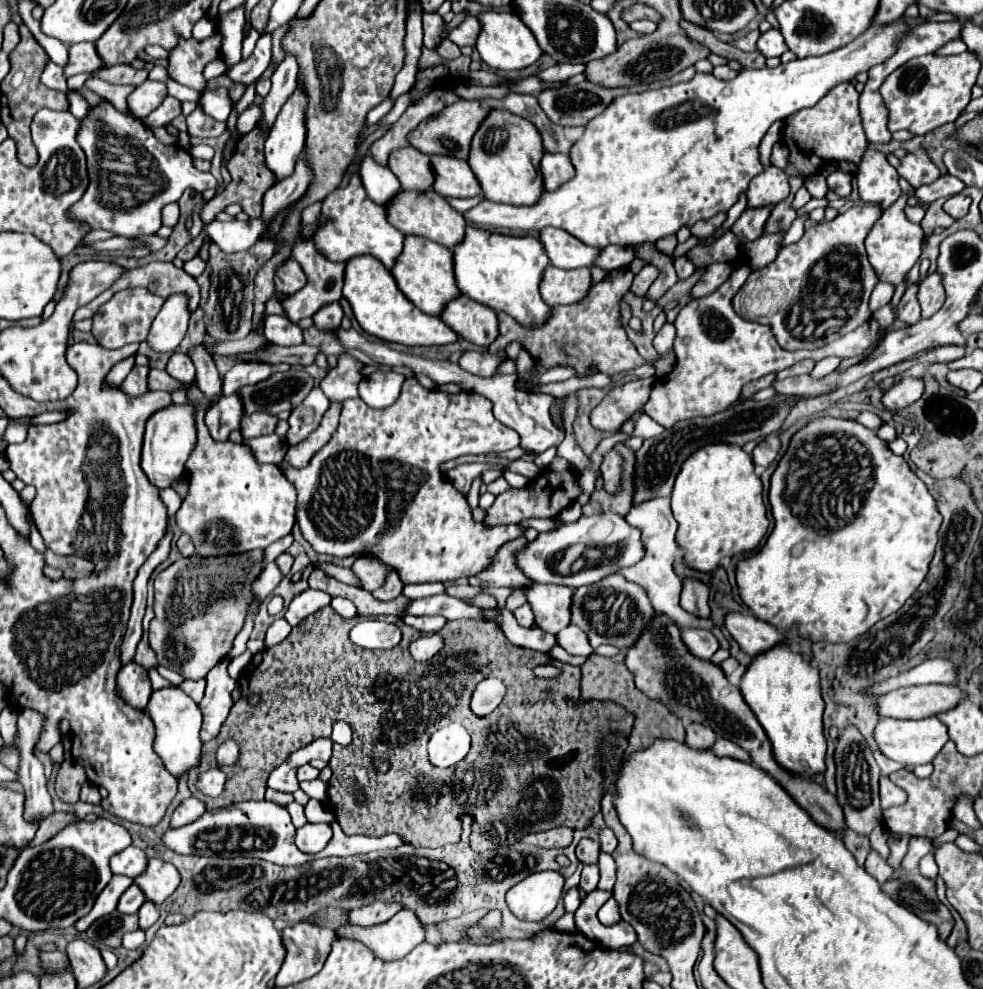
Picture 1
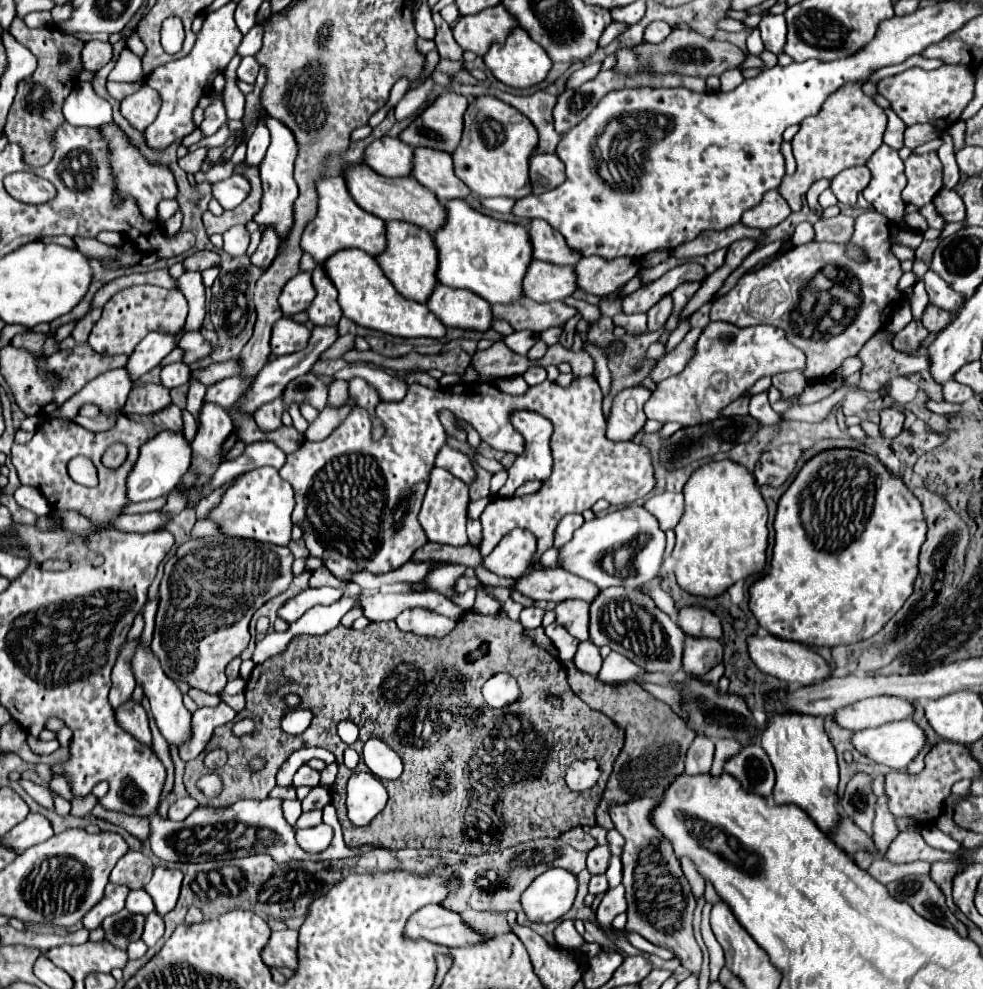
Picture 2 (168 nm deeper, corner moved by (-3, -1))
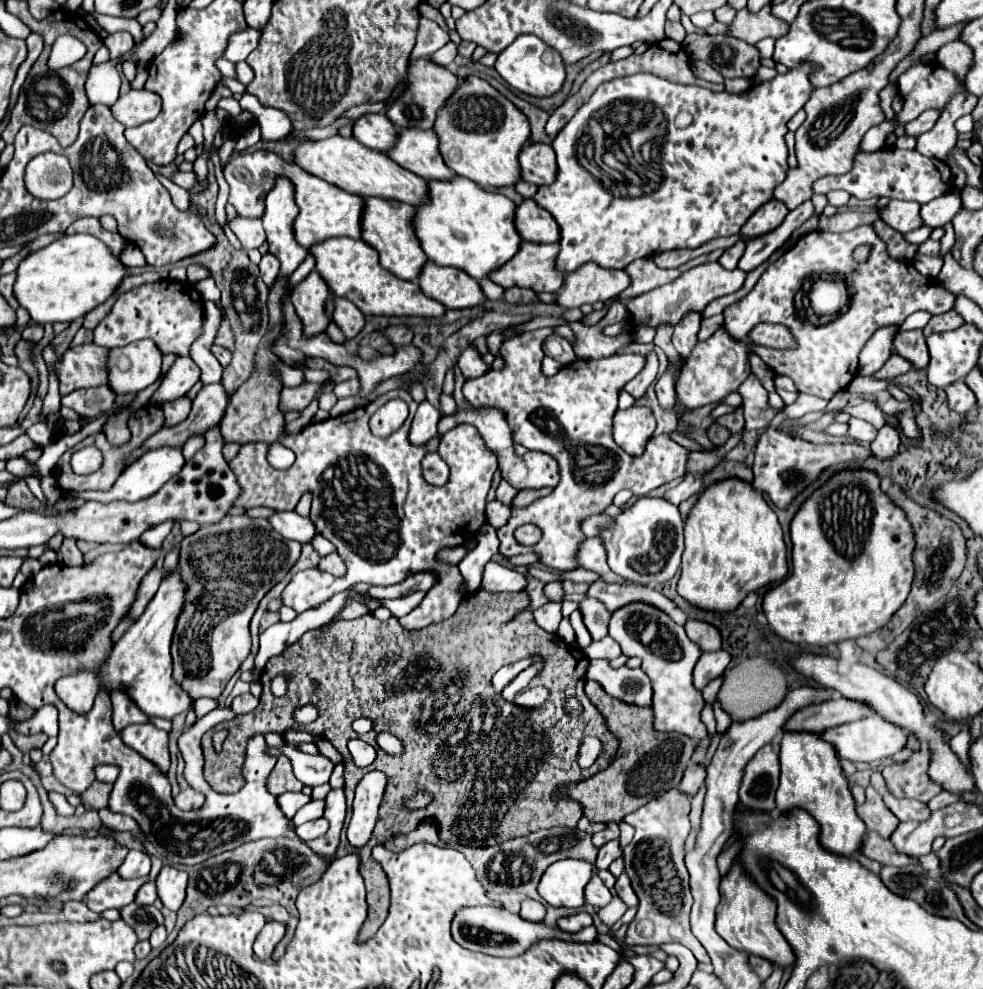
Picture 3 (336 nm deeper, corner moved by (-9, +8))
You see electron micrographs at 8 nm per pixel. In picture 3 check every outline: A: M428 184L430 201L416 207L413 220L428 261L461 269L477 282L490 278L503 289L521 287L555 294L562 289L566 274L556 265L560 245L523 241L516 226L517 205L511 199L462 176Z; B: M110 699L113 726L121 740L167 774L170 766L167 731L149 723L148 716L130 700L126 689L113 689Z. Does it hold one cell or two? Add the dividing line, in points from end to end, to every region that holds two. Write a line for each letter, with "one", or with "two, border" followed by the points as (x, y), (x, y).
A: two, border (523, 241), (516, 253), (502, 266), (497, 268), (490, 277)
B: two, border (148, 722), (127, 724), (120, 733)

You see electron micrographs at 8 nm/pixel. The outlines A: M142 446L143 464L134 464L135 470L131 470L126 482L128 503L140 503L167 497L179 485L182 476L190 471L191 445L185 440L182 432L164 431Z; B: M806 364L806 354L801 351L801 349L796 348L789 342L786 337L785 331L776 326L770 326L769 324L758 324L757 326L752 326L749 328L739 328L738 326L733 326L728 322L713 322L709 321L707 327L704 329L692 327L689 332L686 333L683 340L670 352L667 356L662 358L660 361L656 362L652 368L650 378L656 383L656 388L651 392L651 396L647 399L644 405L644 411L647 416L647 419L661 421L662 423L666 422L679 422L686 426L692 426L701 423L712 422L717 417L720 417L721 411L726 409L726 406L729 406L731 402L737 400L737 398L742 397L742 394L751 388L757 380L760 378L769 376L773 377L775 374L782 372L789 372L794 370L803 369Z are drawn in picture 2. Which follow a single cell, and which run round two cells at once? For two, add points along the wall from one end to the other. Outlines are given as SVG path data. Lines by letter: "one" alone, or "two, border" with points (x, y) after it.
A: one
B: two, border (703, 329), (696, 341), (695, 353), (683, 369), (675, 375), (669, 375), (656, 383)

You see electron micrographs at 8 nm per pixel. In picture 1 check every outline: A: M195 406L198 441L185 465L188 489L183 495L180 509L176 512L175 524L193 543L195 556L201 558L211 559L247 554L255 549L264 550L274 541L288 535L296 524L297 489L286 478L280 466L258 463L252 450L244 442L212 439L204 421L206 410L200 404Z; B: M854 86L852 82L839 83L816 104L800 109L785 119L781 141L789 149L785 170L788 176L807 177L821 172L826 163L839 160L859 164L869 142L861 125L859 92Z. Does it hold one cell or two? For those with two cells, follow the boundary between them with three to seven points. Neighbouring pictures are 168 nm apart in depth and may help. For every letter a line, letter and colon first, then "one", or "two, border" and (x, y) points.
A: one
B: one

